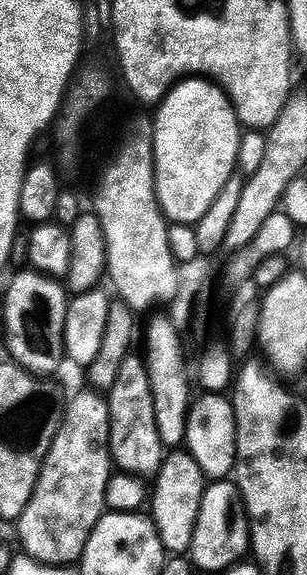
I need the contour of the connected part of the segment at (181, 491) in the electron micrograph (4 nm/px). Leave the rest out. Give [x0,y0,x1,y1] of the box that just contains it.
[149,449,205,555]

